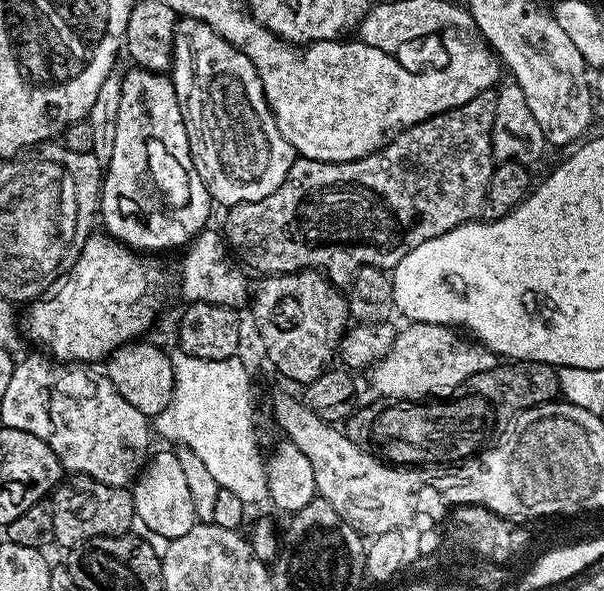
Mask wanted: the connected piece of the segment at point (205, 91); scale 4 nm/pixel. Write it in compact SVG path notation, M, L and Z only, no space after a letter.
M180 18L176 22L170 79L182 98L192 161L213 201L231 206L258 202L274 194L298 157L278 130L254 62L206 22Z

